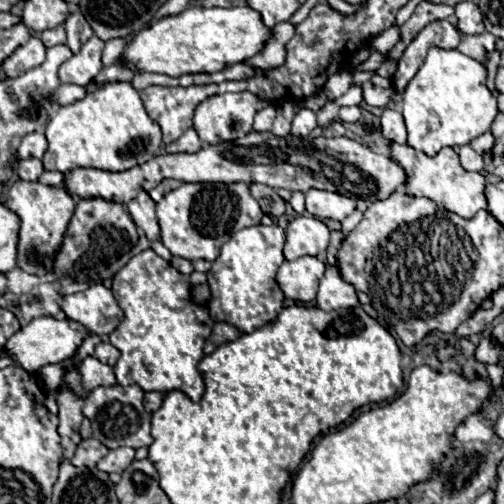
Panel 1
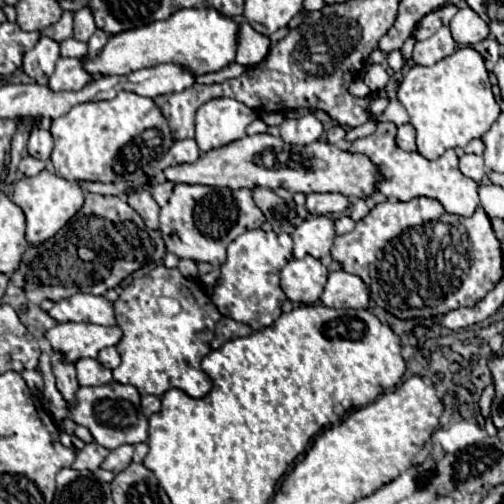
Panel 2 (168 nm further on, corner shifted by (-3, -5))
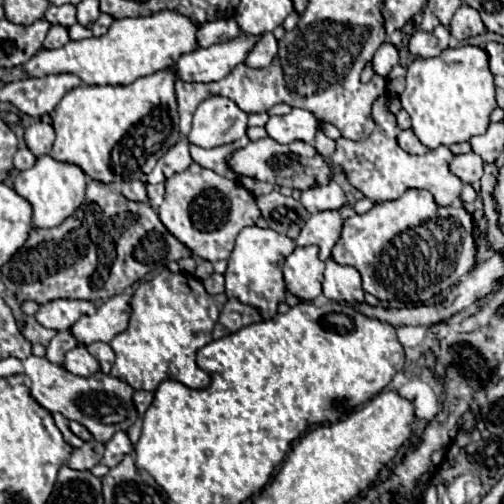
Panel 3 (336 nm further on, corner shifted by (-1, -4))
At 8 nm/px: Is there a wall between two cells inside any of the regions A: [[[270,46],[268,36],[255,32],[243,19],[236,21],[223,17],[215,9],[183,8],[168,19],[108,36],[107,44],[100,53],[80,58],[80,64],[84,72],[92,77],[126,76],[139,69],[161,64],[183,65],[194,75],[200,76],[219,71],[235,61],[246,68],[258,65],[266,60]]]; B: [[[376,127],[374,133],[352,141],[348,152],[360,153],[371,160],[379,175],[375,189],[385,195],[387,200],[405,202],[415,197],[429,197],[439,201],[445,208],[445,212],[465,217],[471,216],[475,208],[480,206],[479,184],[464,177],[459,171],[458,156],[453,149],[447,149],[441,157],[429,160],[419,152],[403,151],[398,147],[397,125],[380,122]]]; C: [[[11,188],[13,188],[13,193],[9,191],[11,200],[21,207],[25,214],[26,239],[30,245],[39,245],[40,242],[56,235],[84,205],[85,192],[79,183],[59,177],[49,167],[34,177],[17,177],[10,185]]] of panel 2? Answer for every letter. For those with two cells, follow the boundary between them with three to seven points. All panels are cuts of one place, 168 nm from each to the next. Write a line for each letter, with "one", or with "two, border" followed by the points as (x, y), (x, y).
A: two, border (237, 21), (236, 41), (235, 60)
B: one
C: one

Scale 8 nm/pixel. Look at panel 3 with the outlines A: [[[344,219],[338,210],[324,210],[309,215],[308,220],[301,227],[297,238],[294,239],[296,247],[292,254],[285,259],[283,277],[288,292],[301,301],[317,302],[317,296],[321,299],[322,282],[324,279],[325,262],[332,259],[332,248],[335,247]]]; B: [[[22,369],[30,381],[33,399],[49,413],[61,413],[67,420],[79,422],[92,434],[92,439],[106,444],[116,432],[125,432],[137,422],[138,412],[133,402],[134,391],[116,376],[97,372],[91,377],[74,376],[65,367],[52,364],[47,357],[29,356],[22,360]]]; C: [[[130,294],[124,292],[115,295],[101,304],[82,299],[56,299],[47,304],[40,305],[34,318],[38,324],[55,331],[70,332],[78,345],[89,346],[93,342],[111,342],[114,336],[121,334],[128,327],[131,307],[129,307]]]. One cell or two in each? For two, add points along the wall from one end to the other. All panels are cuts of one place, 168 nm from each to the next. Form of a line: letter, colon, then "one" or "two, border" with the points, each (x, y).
A: two, border (296, 247), (315, 245), (318, 248), (317, 256), (324, 263)
B: one
C: two, border (98, 306), (92, 314), (82, 315), (68, 330)

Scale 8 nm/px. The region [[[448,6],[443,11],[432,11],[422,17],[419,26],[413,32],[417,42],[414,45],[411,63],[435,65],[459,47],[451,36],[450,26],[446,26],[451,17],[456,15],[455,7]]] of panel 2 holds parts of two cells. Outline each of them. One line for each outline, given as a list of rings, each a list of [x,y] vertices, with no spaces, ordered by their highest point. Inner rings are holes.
[[[445,7],[443,11],[432,11],[427,15],[422,17],[422,20],[419,23],[419,26],[413,32],[416,40],[425,40],[429,37],[432,37],[439,28],[442,28],[443,25],[447,25],[451,21],[451,17],[455,14],[455,7]]]
[[[450,26],[442,28],[425,40],[417,40],[413,49],[411,63],[417,65],[435,65],[441,59],[451,55],[459,45],[451,36]]]

